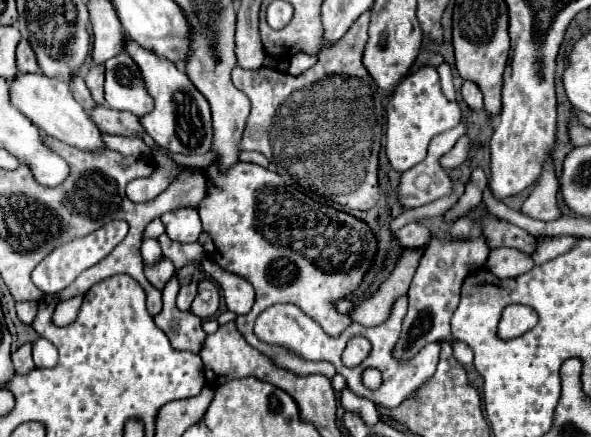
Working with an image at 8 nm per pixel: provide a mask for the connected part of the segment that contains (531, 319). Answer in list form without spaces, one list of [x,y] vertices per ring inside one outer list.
[[[514,303],[508,305],[502,313],[500,325],[498,325],[498,337],[500,339],[512,339],[518,337],[522,333],[526,333],[528,329],[532,329],[538,323],[538,315],[534,309]]]

